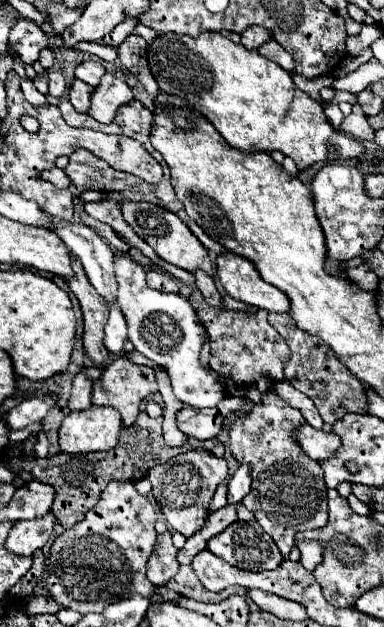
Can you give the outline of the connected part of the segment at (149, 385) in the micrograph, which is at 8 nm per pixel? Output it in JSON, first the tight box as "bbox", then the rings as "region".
{"bbox":[93,355,157,427],"region":[[[121,355],[117,359],[113,359],[101,373],[101,377],[93,383],[93,405],[109,405],[115,407],[121,413],[123,425],[131,427],[139,415],[139,405],[145,397],[153,395],[157,391],[157,381],[155,381],[155,373],[151,367],[145,365],[137,365],[133,363],[129,357]]]}

